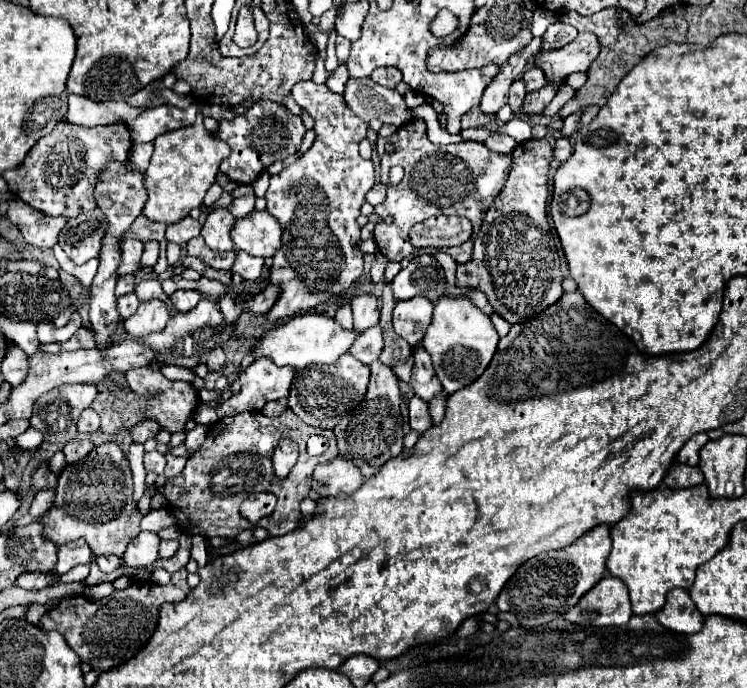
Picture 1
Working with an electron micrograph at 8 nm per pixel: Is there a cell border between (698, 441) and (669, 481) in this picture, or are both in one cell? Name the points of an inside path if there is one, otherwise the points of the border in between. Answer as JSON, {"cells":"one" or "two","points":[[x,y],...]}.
{"cells":"two","points":[[676,460],[679,463],[689,464],[690,466],[698,466]]}

